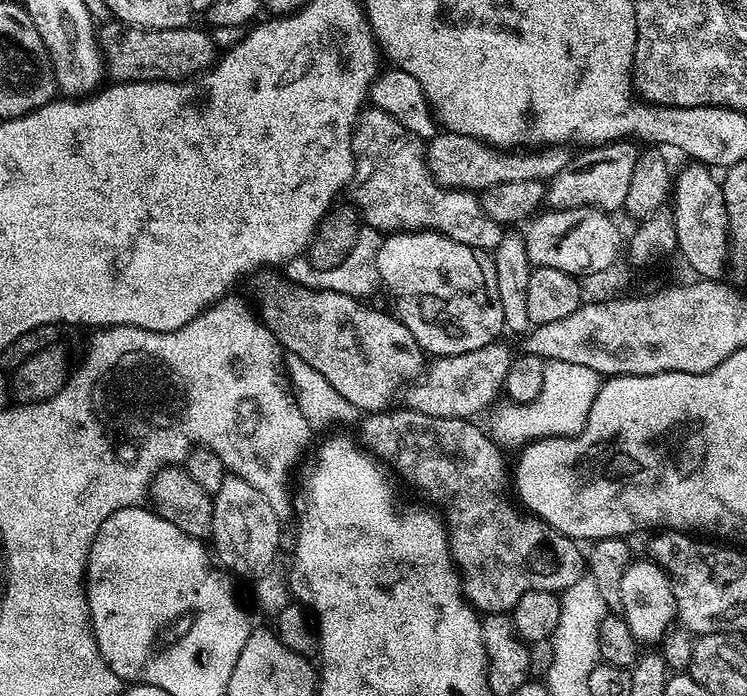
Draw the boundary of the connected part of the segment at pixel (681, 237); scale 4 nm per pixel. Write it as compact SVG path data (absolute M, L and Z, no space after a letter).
M688 162L680 173L675 173L670 193L670 219L676 231L678 256L697 272L697 277L719 281L720 274L726 270L728 218L721 181L712 175L711 167L695 162Z

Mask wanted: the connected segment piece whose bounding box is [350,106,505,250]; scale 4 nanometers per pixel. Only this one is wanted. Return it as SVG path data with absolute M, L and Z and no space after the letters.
M369 107L361 115L358 125L352 133L352 159L354 161L354 179L350 185L351 203L360 211L360 219L369 228L377 228L381 234L394 232L440 232L462 246L481 250L493 250L504 240L505 229L494 218L486 214L480 205L480 196L466 192L463 188L444 188L432 176L428 168L428 154L425 141L420 140L402 122L390 118L381 108Z

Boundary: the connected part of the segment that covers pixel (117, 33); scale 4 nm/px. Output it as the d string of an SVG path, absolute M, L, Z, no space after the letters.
M112 18L99 25L98 43L100 57L104 60L105 73L109 77L112 76L113 81L122 84L146 82L147 80L190 80L194 76L199 76L214 60L214 55L212 56L214 45L211 35L207 31L199 32L195 26L174 30L154 30L153 28L134 28Z

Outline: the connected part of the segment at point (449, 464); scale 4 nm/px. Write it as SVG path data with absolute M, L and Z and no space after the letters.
M405 410L405 412L386 411L368 414L363 417L364 425L360 428L359 439L362 441L363 447L367 449L371 455L377 460L383 462L389 469L397 468L402 472L416 487L421 488L426 495L432 500L441 500L448 507L448 516L446 515L446 527L448 529L448 540L452 546L453 559L455 560L459 574L464 586L464 594L468 597L469 603L477 612L487 614L490 612L511 613L513 606L518 602L518 598L522 598L522 594L530 594L530 590L546 590L562 594L570 586L574 586L586 576L586 556L582 551L581 545L577 541L571 540L569 536L564 536L558 530L549 527L543 521L538 521L530 516L518 516L504 502L504 482L506 476L510 474L510 470L504 466L504 456L501 447L492 439L487 431L484 432L471 419L463 420L462 418L434 418L434 414L422 414L421 412L413 412Z

